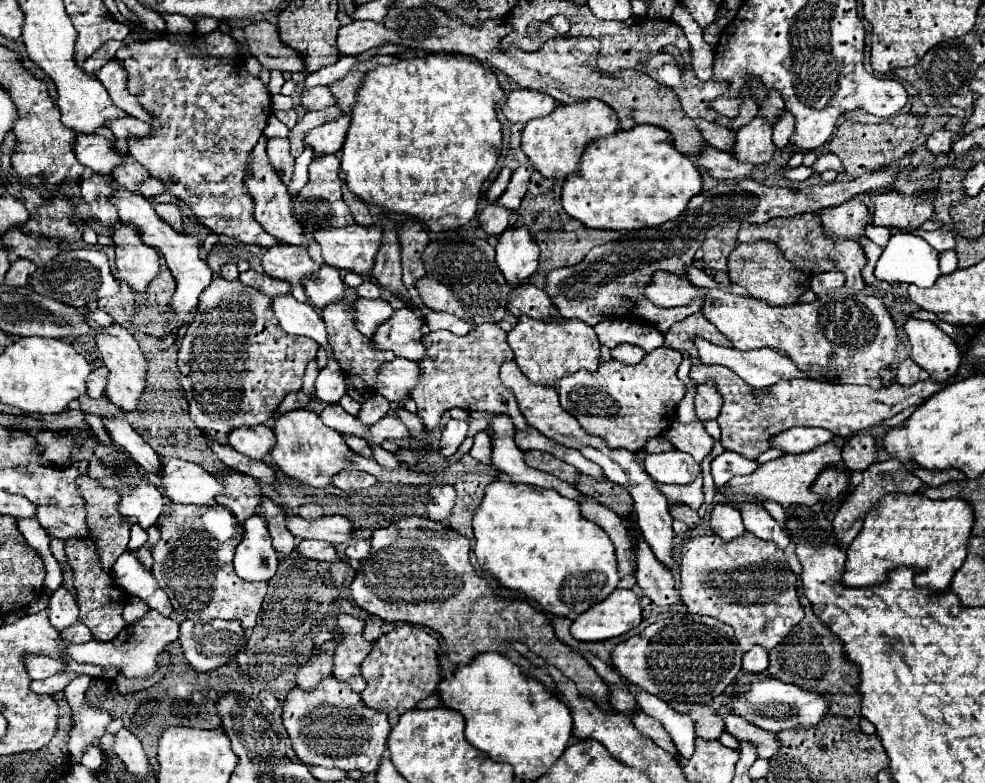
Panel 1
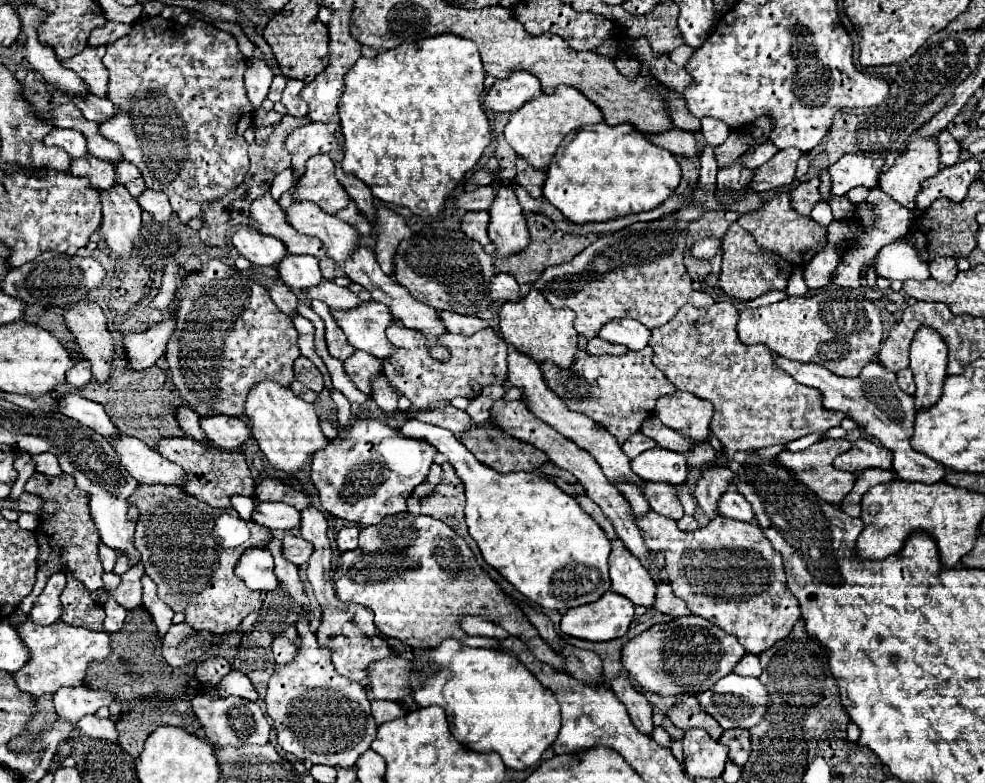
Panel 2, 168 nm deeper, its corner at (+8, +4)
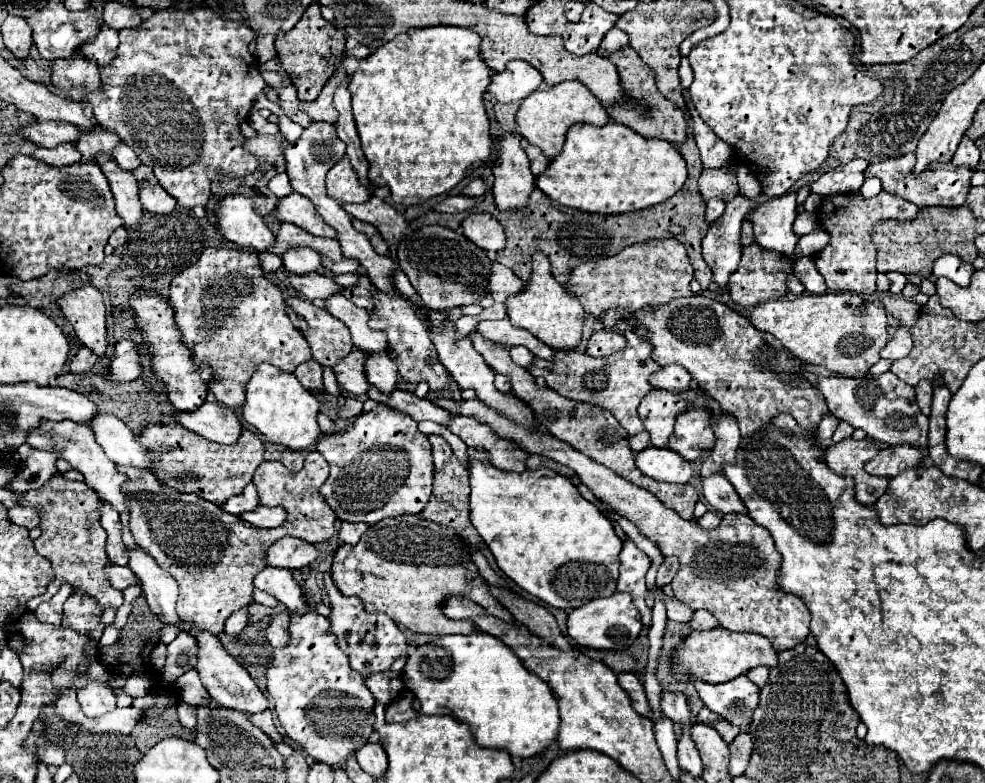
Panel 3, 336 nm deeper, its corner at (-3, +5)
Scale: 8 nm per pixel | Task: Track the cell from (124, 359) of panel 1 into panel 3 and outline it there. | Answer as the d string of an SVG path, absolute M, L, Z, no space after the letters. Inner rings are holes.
M84 284L82 288L64 294L56 304L74 326L74 332L80 342L90 348L96 356L104 358L108 352L108 338L106 308L102 302L102 294L94 286Z

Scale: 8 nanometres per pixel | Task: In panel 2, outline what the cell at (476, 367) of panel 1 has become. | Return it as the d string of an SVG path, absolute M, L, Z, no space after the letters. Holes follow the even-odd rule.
M397 319L387 327L385 333L389 343L397 347L397 351L387 359L383 359L383 373L389 379L389 385L393 385L393 389L397 389L413 403L413 409L431 409L439 403L449 403L453 397L473 399L469 387L471 381L477 381L479 385L493 385L493 383L503 385L507 379L509 345L491 329L483 329L473 337L445 333L441 337L441 343L445 343L451 351L449 363L433 361L429 357L425 337L421 337L421 333L413 329L407 329Z

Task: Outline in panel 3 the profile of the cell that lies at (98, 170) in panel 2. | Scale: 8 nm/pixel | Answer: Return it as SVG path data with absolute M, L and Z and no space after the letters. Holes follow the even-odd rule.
M96 128L94 132L82 132L80 140L76 142L76 148L86 160L96 162L98 154L112 156L116 144L120 144L120 138L114 132L108 132L104 128Z

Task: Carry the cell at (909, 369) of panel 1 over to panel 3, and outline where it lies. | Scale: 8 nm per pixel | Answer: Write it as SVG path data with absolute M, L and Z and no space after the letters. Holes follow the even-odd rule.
M920 380L920 384L916 384L916 402L922 410L922 414L930 414L930 402L932 402L932 384L928 380Z

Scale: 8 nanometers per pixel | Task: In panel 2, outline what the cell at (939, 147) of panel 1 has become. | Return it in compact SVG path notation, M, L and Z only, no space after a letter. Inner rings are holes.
M941 131L939 133L939 149L941 149L941 163L951 167L959 161L959 153L961 153L961 147L959 143L951 137L951 133L947 131Z

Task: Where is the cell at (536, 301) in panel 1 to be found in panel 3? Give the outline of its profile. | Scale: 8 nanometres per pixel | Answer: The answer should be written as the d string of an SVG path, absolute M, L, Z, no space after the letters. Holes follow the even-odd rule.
M492 262L492 276L488 284L488 290L496 302L506 302L508 296L522 292L526 286L510 268L504 268L498 262Z

